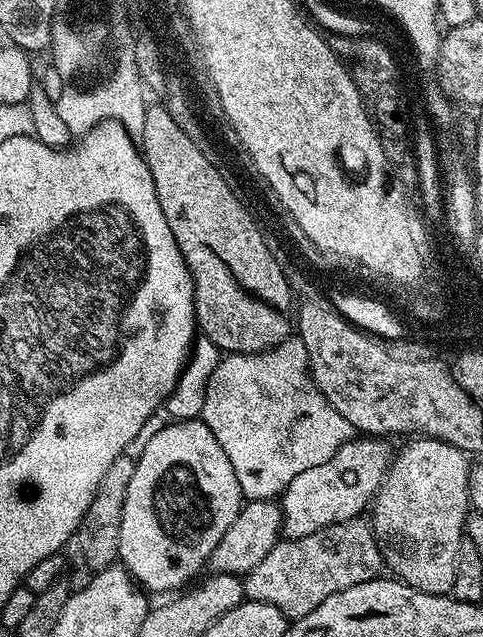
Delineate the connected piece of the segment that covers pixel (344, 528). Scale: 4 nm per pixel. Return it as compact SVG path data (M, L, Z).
M356 517L351 522L341 522L308 536L279 540L272 552L268 552L268 556L264 556L264 560L260 560L260 564L245 575L244 594L249 601L267 602L278 608L286 619L297 620L308 616L316 604L324 604L332 592L344 592L344 588L352 588L352 584L364 584L379 577L383 570L382 549L378 546L374 529L369 521Z

